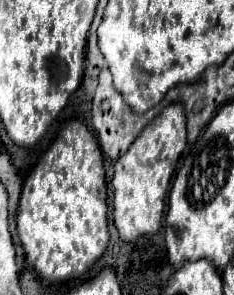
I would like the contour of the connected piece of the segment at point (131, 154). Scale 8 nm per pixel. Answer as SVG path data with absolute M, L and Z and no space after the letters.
M181 104L167 106L115 162L113 178L113 222L123 242L135 242L139 236L157 234L165 212L165 196L171 176L187 144L185 112Z

